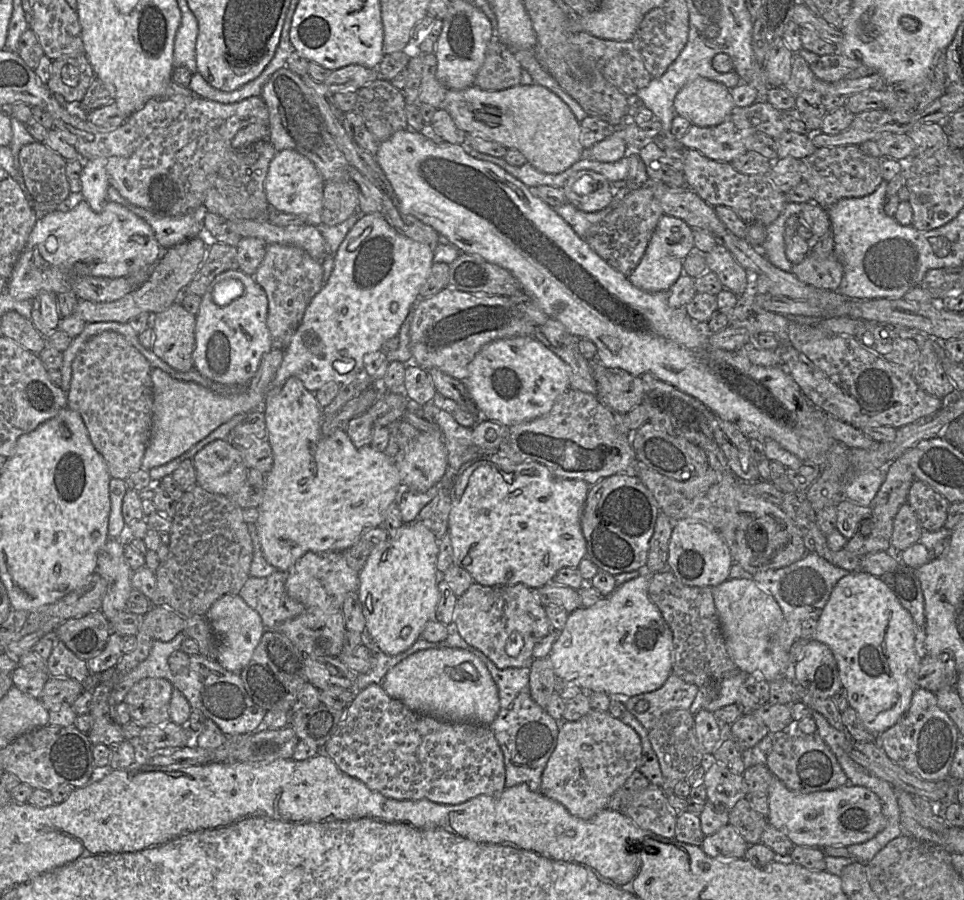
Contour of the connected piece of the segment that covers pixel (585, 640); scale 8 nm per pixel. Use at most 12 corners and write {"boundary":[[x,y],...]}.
{"boundary":[[652,572],[569,614],[557,678],[619,698],[672,674]]}

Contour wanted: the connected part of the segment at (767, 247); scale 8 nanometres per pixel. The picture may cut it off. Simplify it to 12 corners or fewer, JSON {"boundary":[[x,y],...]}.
{"boundary":[[787,211],[767,227],[758,249],[771,264],[790,272],[793,264],[785,254]]}

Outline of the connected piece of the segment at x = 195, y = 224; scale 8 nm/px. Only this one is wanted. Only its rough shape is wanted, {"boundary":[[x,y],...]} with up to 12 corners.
{"boundary":[[113,187],[117,202],[145,220],[160,246],[172,248],[204,234],[205,209],[158,217],[132,205]]}

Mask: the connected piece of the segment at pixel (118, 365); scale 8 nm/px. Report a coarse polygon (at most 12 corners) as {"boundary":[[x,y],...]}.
{"boundary":[[123,335],[89,338],[67,406],[111,478],[142,468],[152,368]]}

